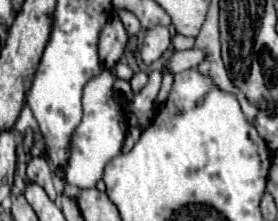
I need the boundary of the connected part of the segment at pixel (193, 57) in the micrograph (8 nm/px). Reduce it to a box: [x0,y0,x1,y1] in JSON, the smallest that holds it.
[166,48,206,74]

